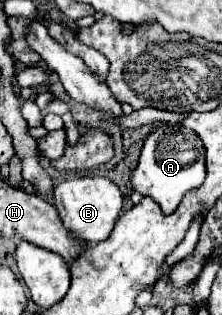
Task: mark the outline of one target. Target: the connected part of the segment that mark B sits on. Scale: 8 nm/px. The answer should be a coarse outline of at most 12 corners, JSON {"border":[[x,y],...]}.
{"border":[[105,177],[55,187],[69,235],[85,245],[109,237],[121,207]]}

